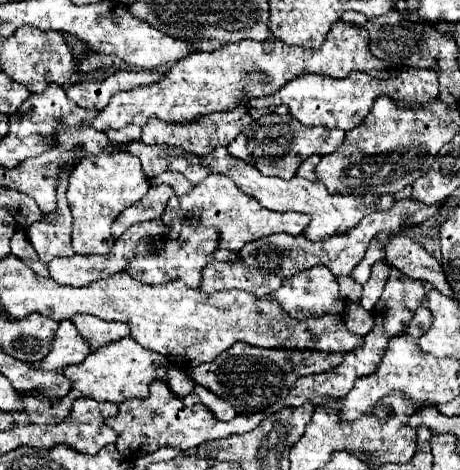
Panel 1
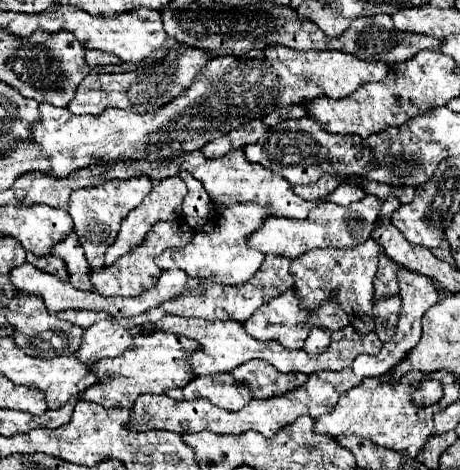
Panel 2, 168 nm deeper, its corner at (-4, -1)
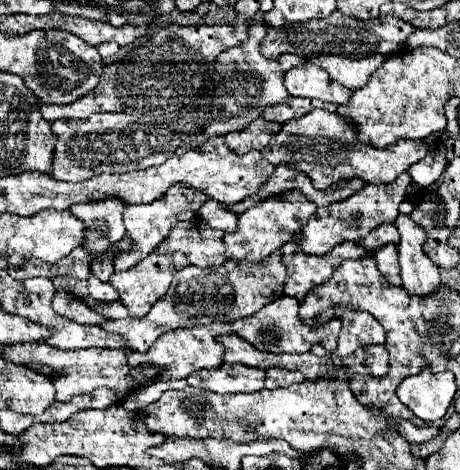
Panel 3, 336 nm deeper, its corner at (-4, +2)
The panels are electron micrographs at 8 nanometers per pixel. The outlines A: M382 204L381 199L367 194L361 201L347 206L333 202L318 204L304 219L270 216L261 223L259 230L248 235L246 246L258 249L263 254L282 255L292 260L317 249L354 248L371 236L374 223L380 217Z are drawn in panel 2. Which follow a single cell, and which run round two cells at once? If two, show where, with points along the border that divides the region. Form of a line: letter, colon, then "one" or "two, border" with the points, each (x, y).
A: one

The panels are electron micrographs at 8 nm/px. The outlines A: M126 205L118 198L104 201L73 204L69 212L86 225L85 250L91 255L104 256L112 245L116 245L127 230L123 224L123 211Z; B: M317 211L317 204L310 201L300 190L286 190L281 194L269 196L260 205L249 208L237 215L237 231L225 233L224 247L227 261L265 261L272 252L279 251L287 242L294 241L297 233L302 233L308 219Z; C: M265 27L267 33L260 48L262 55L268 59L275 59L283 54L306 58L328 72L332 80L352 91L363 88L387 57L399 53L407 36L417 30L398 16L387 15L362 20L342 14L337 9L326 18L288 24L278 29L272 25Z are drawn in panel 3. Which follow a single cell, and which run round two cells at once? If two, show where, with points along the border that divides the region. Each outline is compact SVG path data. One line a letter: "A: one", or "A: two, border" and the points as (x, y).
A: one
B: one
C: two, border (386, 57), (383, 54), (370, 54), (355, 59), (323, 53), (309, 59)

